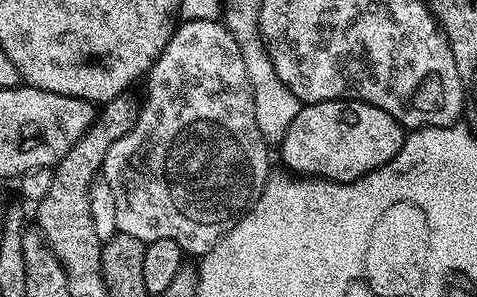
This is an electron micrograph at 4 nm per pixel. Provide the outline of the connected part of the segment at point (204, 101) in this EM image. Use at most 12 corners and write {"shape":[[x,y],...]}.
{"shape":[[182,21],[103,179],[200,258],[270,179],[220,21]]}

